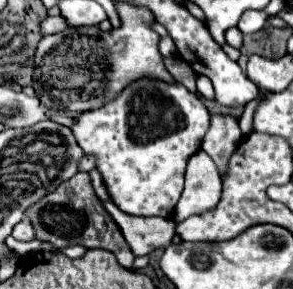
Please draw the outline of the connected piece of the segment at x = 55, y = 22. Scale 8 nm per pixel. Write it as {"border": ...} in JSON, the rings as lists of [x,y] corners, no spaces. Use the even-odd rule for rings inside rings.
{"border":[[[48,16],[46,20],[42,20],[40,24],[40,34],[42,36],[48,36],[48,34],[58,34],[66,30],[66,22],[62,16]]]}

